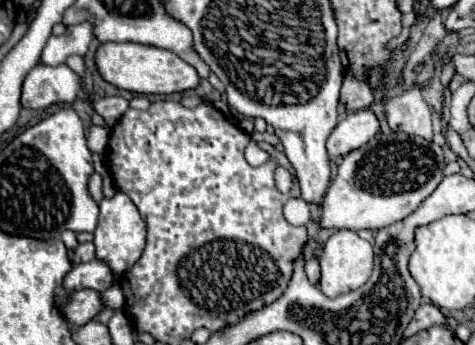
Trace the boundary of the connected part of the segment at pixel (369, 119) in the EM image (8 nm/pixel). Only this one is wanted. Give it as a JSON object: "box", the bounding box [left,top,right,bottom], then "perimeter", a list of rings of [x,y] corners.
{"box":[327,109,379,159],"perimeter":[[[371,109],[347,113],[343,121],[331,131],[327,139],[329,157],[335,159],[339,155],[347,155],[359,147],[363,147],[375,133],[379,131],[379,119]]]}

